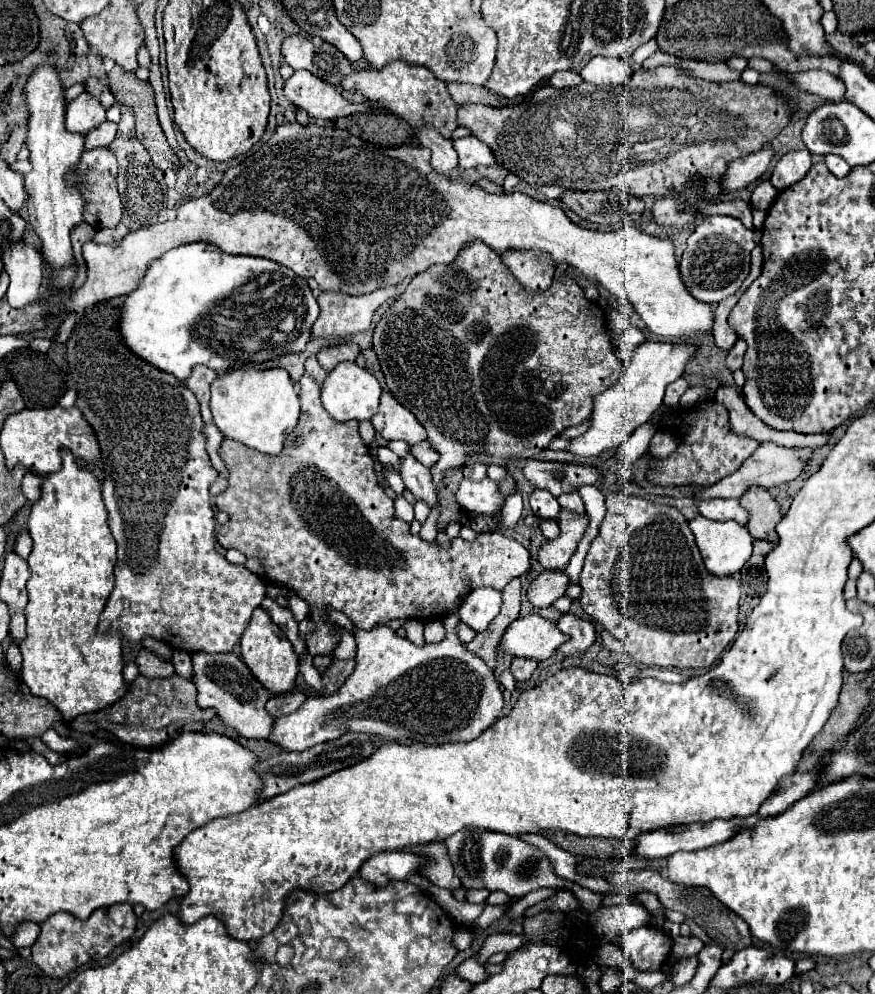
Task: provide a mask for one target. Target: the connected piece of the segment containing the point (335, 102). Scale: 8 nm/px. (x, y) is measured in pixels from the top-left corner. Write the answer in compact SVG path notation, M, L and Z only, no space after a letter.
M294 71L284 83L284 95L292 105L306 109L314 119L338 119L354 113L366 113L370 109L384 109L382 103L350 103L342 95L342 87L330 85L310 71Z

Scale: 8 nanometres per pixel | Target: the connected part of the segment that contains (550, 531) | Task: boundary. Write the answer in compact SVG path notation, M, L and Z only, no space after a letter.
M542 519L540 529L542 529L542 533L546 535L546 539L548 539L548 541L552 541L552 539L560 533L560 527L558 527L558 523L556 523L554 519Z

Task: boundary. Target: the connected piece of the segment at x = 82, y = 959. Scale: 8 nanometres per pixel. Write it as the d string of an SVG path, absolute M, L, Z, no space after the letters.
M118 903L112 907L96 909L86 921L76 919L68 913L56 913L42 925L40 937L32 945L32 961L46 975L64 977L92 959L106 957L114 947L118 947L128 937L132 937L134 927L136 927L136 915L132 911L132 905L128 903Z

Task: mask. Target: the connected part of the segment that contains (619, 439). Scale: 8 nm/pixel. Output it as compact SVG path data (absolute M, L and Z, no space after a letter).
M644 339L634 351L632 365L626 369L626 375L612 387L602 391L598 397L594 397L590 427L582 435L570 439L566 451L580 457L594 457L602 451L622 445L634 433L636 427L652 419L656 409L662 405L666 385L676 381L684 373L684 367L688 359L694 357L694 353L696 347L690 343L666 343L656 339Z

